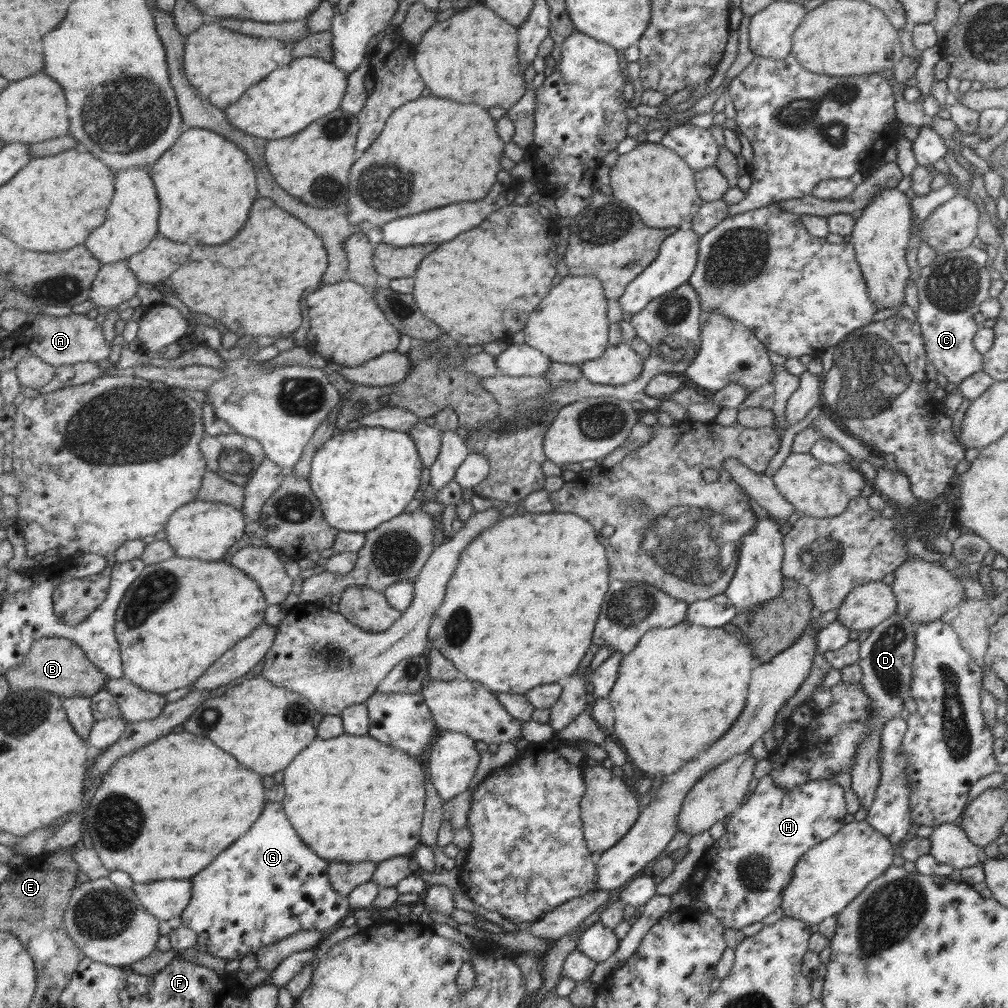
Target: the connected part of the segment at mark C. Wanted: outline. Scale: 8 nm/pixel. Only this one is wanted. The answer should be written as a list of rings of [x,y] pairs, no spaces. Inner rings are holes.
[[[970,245],[937,254],[929,266],[920,270],[920,278],[916,282],[919,304],[915,324],[922,332],[927,362],[954,384],[960,384],[984,366],[983,354],[976,350],[973,343],[974,334],[982,328],[974,319],[974,314],[980,312],[980,304],[990,298],[993,280],[988,266],[992,257],[992,250],[987,250],[984,245]]]

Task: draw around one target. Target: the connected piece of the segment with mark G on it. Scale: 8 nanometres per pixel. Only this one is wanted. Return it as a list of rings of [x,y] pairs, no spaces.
[[[267,801],[258,822],[223,850],[205,870],[192,876],[192,900],[181,914],[182,924],[196,931],[200,946],[226,961],[255,954],[259,948],[278,942],[300,930],[332,928],[352,913],[350,901],[340,895],[328,877],[329,862],[304,844],[290,824],[281,801]]]

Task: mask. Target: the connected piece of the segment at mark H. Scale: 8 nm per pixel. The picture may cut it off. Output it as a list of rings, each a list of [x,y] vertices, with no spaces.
[[[770,774],[762,776],[759,779],[756,789],[752,792],[752,795],[740,804],[735,812],[726,819],[726,832],[713,842],[711,847],[698,861],[698,871],[690,877],[694,880],[694,884],[690,886],[692,890],[689,891],[693,900],[699,899],[703,901],[706,904],[707,911],[714,915],[714,917],[724,925],[724,928],[742,930],[743,926],[754,922],[760,922],[763,918],[766,918],[768,914],[772,914],[776,908],[781,906],[784,890],[788,889],[788,884],[790,884],[792,880],[794,866],[798,864],[798,861],[804,856],[804,853],[808,852],[813,846],[820,844],[823,840],[830,838],[842,828],[844,805],[845,802],[842,802],[842,786],[834,779],[816,779],[802,783],[802,785],[794,786],[794,789],[784,789],[784,787],[778,787],[778,785],[774,783],[774,779],[770,777]]]

